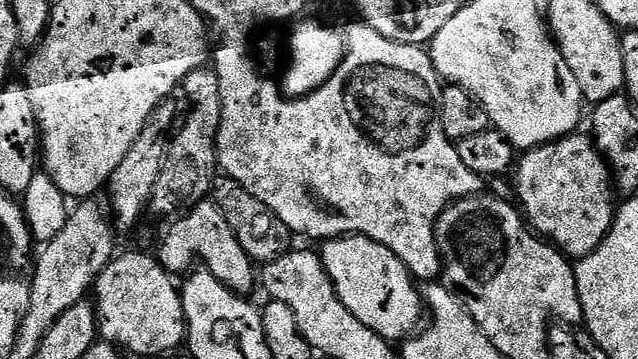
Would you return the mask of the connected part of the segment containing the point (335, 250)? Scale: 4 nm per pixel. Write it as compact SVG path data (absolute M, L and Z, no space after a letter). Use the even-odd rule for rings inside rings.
M365 236L329 240L321 248L324 249L319 249L318 255L342 306L362 326L370 326L374 334L389 342L407 341L421 327L420 304L415 292L417 281L390 249Z

